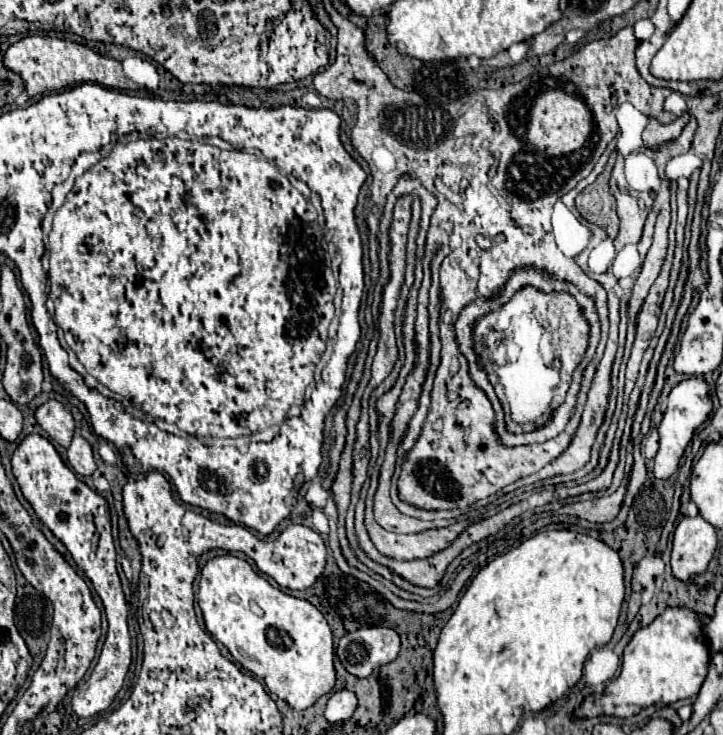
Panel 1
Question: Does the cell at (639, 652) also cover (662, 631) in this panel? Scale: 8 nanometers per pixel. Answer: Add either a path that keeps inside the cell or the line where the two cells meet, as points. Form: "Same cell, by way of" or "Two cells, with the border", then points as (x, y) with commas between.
Same cell, by way of (647, 637)

